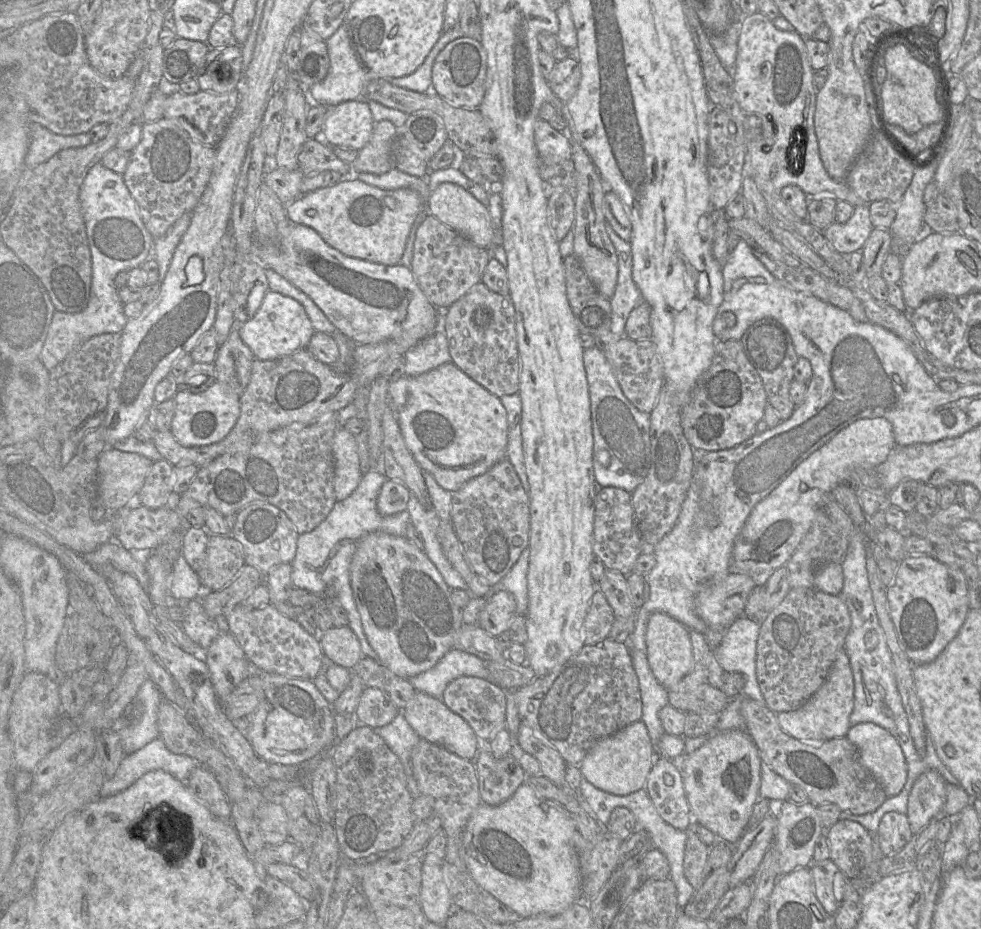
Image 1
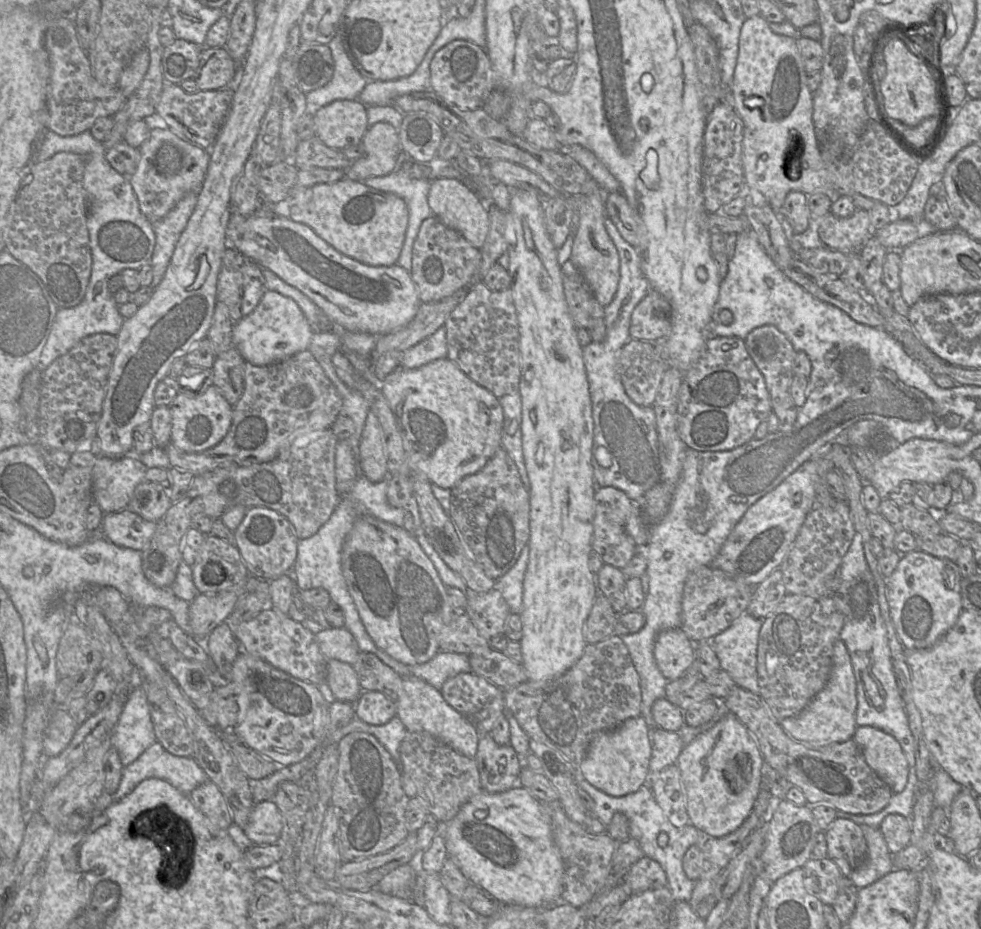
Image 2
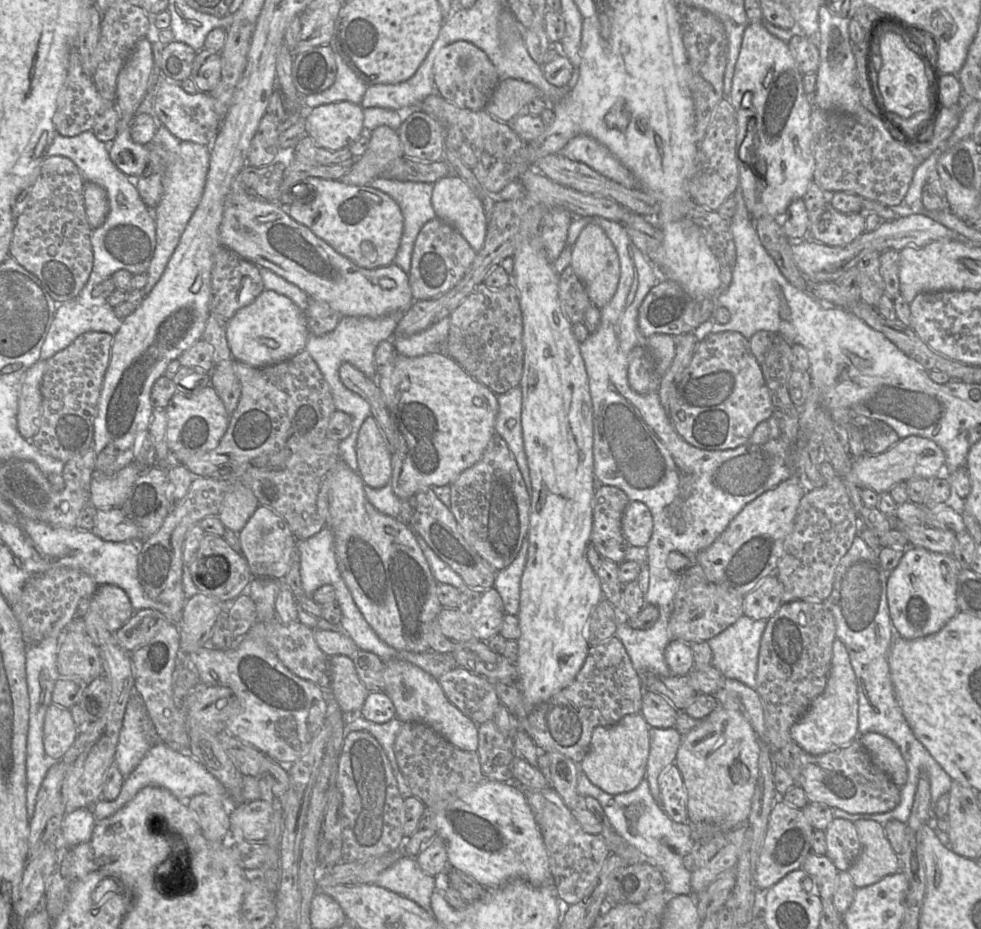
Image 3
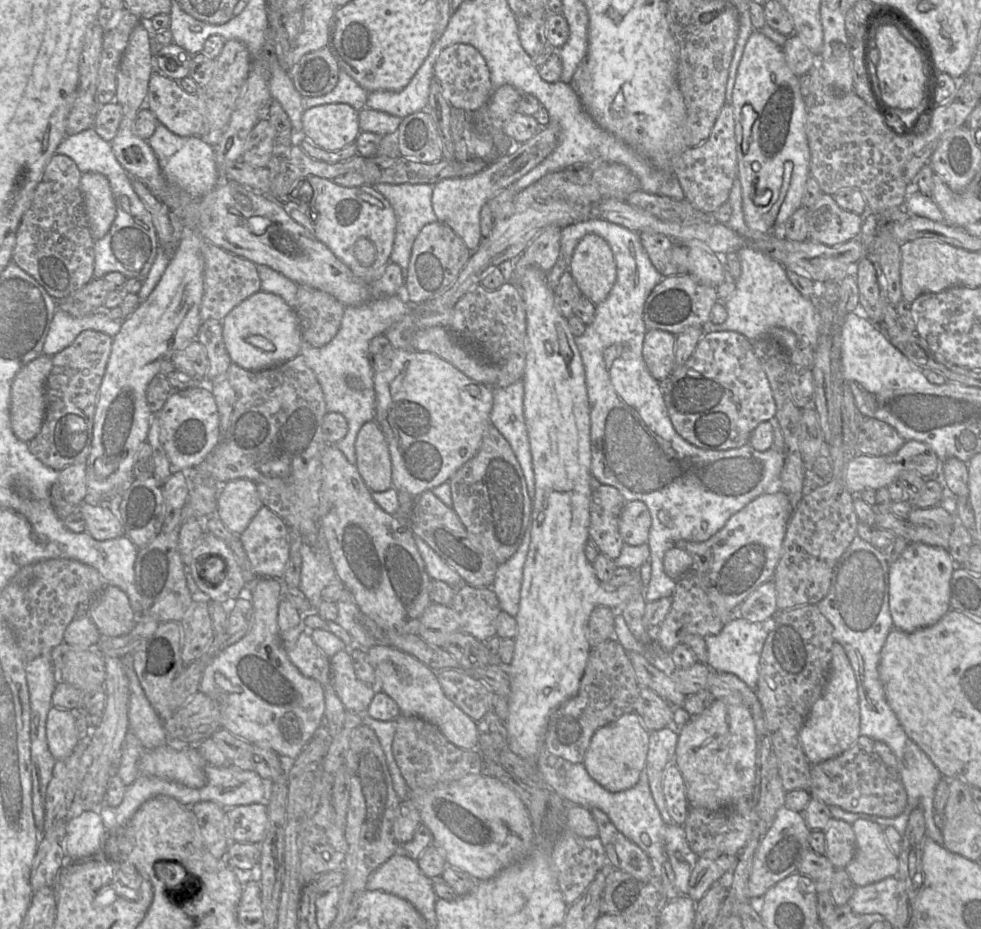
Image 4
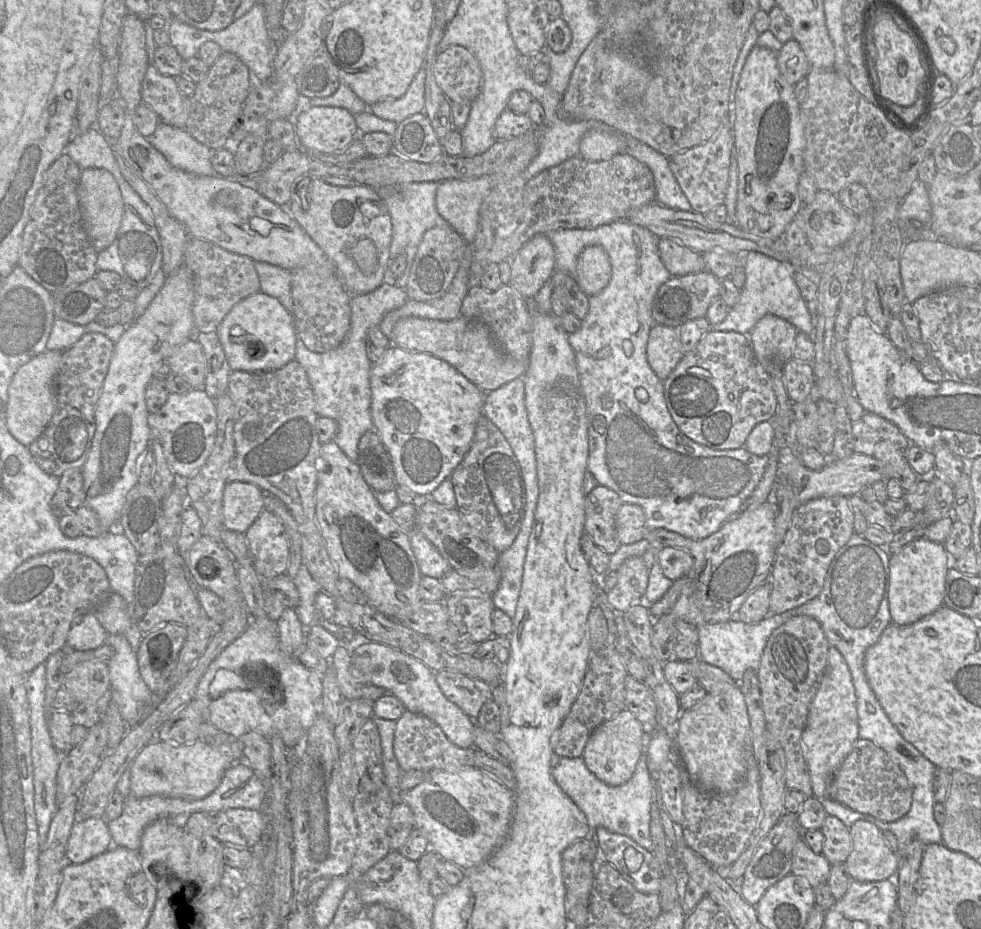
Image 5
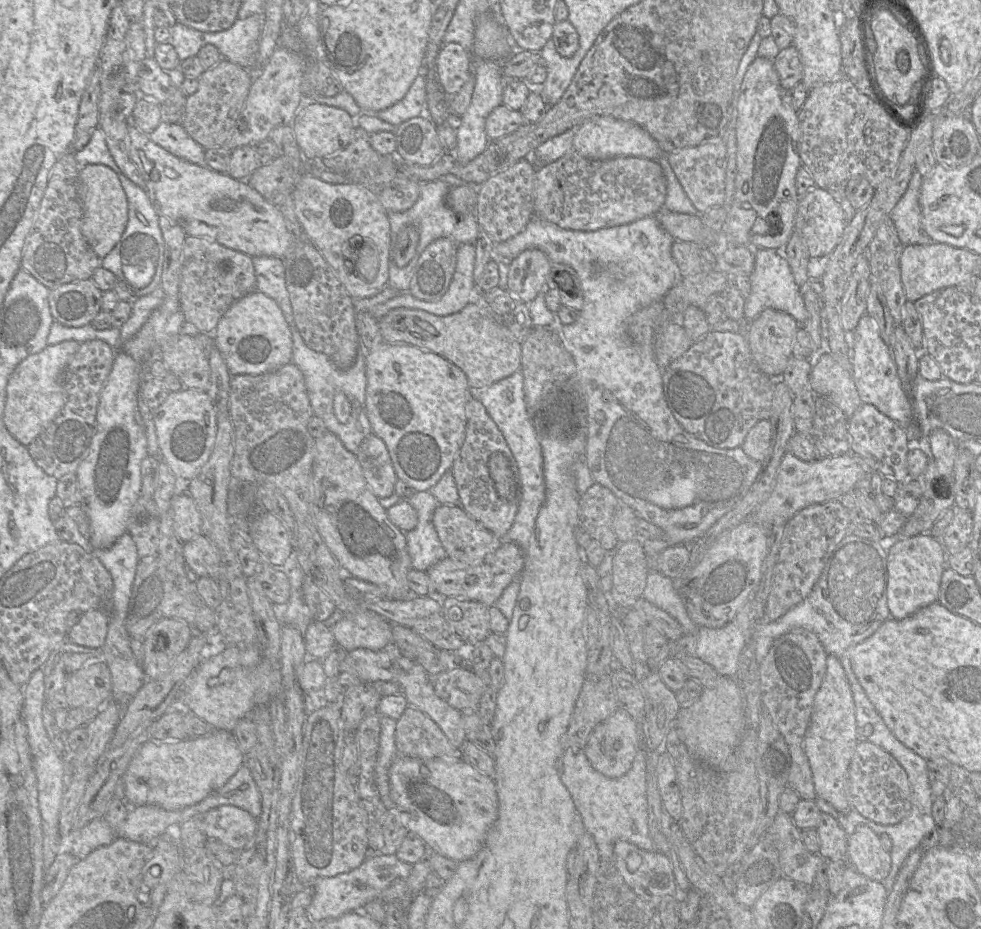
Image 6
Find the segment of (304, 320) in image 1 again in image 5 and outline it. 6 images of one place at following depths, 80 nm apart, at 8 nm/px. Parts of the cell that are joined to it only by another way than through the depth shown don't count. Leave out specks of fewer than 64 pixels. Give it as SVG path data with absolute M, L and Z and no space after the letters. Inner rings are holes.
M261 291L235 304L215 329L231 370L246 372L271 371L295 359L297 333L291 313L275 297Z

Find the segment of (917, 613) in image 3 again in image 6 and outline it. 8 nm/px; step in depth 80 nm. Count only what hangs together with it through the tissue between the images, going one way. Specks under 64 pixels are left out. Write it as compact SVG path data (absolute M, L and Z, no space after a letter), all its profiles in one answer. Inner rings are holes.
M930 533L898 540L887 553L887 605L890 618L903 620L918 610L937 602L947 551L941 540Z

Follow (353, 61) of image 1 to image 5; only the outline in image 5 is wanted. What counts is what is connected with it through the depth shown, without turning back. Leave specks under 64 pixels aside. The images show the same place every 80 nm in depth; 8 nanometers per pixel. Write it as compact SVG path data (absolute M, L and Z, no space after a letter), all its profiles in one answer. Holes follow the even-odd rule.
M340 82L337 91L328 97L306 97L301 94L299 95L297 102L299 113L314 106L345 108L355 117L361 112L369 110L368 105L343 82Z

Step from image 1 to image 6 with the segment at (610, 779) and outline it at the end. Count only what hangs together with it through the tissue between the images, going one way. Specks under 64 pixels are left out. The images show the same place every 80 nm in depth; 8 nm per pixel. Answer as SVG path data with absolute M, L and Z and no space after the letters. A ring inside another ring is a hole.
M618 708L594 728L588 738L584 753L596 771L615 779L629 771L637 751L642 749L642 741L639 724L626 710Z

